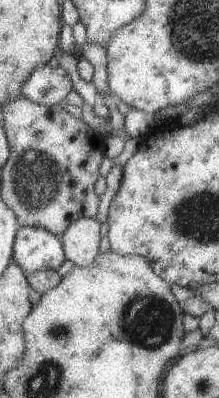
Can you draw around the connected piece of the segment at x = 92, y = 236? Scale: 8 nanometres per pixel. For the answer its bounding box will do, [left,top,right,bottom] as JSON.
[61,218,100,267]

